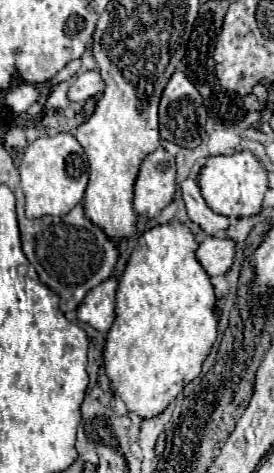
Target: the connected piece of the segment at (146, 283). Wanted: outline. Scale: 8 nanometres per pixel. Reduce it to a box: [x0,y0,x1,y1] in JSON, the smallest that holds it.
[104,221,218,419]

